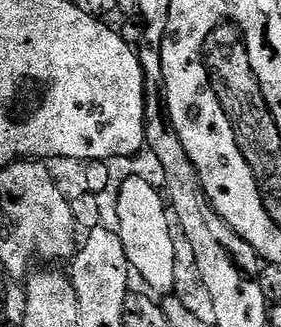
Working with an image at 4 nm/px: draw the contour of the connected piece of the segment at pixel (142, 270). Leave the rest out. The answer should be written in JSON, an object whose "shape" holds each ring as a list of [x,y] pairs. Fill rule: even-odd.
{"shape":[[[145,178],[127,179],[117,194],[117,222],[116,232],[123,240],[127,260],[136,277],[138,274],[154,295],[172,295],[173,285],[179,282],[179,267],[175,264],[177,243],[171,236],[171,214],[162,191],[158,187],[156,190]]]}

